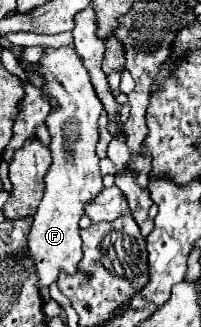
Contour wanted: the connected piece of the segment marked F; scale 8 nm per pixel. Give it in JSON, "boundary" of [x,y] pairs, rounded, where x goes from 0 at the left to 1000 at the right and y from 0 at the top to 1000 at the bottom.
{"boundary":[[[224,147],[224,171],[194,183],[194,226],[224,239],[214,294],[264,312],[264,343],[234,355],[234,391],[254,410],[254,477],[264,502],[224,532],[224,593],[164,661],[164,691],[144,709],[144,777],[174,801],[184,832],[184,881],[244,881],[284,862],[294,838],[383,832],[383,807],[403,801],[403,722],[393,722],[393,673],[423,654],[423,630],[483,606],[512,575],[493,483],[473,471],[473,440],[493,428],[483,367],[512,343],[502,306],[463,281],[443,226],[403,196],[373,147]]]}

